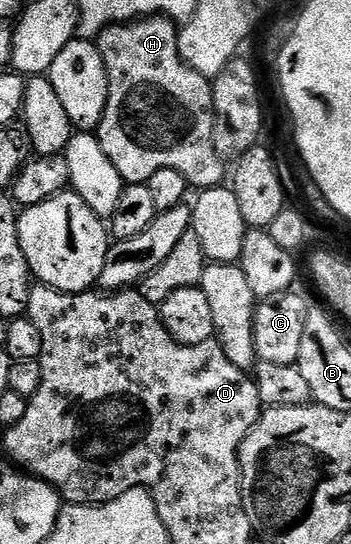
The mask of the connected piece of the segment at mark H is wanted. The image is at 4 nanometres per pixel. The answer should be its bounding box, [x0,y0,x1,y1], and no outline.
[95,16,226,190]

